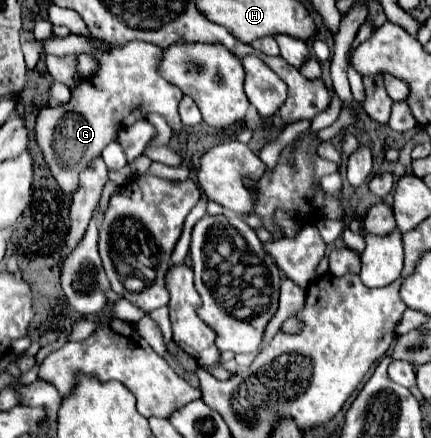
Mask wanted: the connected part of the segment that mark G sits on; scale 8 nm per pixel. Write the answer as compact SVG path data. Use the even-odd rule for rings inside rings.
M67 36L57 40L41 40L45 54L63 56L63 52L85 52L95 54L99 58L99 74L93 78L85 78L77 90L73 90L73 98L63 108L43 108L37 116L35 136L41 146L45 160L59 184L59 188L73 196L79 172L83 166L91 162L91 158L101 156L103 148L117 138L115 126L129 128L133 122L145 118L149 112L159 112L167 118L175 132L181 132L179 124L179 102L183 93L177 86L167 84L167 80L159 74L159 60L163 58L163 48L147 42L133 40L123 48L109 48L111 52L99 52L91 46L87 38Z

